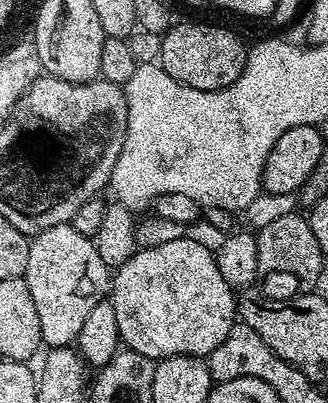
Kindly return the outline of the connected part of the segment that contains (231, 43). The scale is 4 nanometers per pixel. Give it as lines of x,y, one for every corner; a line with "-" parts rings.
176,22
162,36
157,62
173,77
193,89
219,91
233,85
241,77
247,64
248,48
231,31
218,27
215,23
179,23

